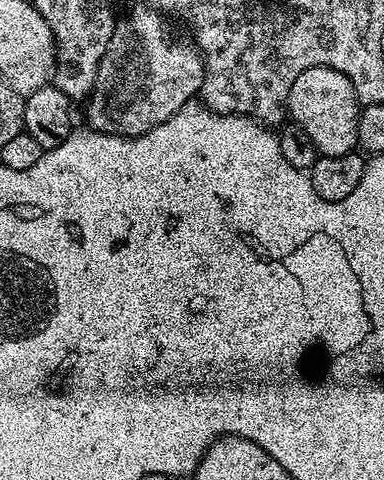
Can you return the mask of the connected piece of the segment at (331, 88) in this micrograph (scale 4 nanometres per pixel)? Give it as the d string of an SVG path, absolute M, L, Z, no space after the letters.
M320 66L319 68L307 68L291 84L291 96L287 107L287 114L292 121L299 124L299 128L307 131L307 136L311 136L311 141L315 143L318 155L343 156L344 154L354 153L357 146L357 115L359 113L359 103L357 93L347 80L343 72L335 72L335 68Z

